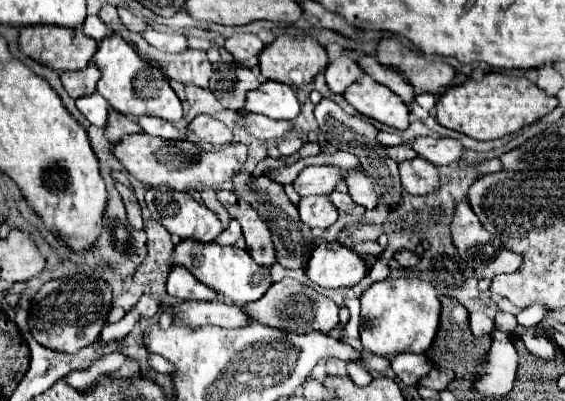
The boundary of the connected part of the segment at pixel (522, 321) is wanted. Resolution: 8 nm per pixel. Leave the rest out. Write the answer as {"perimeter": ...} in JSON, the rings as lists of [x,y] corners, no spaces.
{"perimeter":[[[536,304],[536,306],[526,306],[524,310],[520,310],[516,318],[518,318],[518,324],[520,324],[520,326],[532,328],[532,326],[540,324],[546,314],[548,314],[546,306],[538,306],[538,304]]]}

